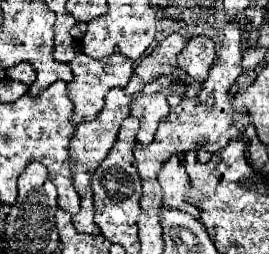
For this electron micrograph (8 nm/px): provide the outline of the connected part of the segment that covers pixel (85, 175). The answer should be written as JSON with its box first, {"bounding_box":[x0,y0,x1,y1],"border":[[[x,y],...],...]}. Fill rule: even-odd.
{"bounding_box":[70,88,132,234],"border":[[[114,88],[108,92],[106,96],[106,106],[104,110],[92,120],[92,122],[82,122],[74,128],[72,134],[72,142],[70,142],[70,170],[72,170],[72,182],[74,188],[80,196],[80,212],[74,216],[74,228],[76,232],[82,234],[100,234],[100,228],[94,224],[94,204],[92,204],[92,190],[90,190],[90,178],[96,172],[96,168],[100,166],[100,162],[106,158],[106,154],[110,152],[110,148],[116,142],[116,134],[118,128],[122,124],[122,120],[130,114],[130,102],[132,96],[126,96],[122,88]]]}

